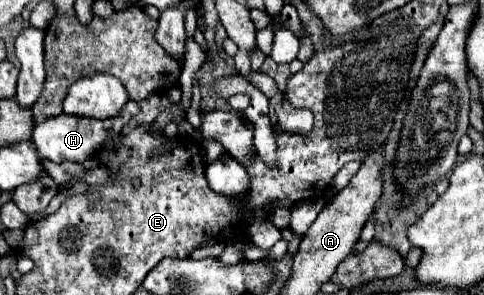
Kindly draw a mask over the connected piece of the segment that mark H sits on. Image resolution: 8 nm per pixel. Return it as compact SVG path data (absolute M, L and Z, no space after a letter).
M129 101L127 105L123 105L123 113L116 117L112 116L113 119L83 119L83 117L75 117L75 115L59 115L55 119L49 119L45 123L39 123L35 125L33 129L33 141L41 153L41 157L49 159L49 161L55 161L55 163L63 163L63 161L77 161L77 163L83 163L87 159L91 159L95 153L99 153L103 149L103 145L109 141L111 135L117 135L121 133L123 125L139 113L139 105L137 101Z

